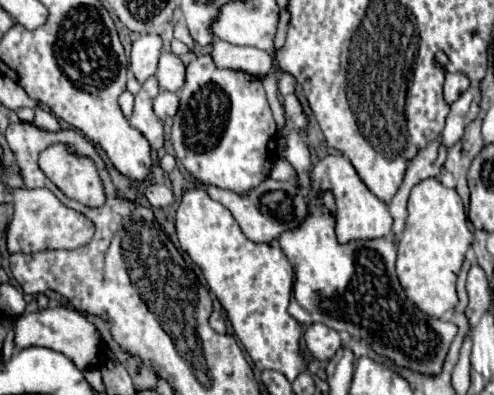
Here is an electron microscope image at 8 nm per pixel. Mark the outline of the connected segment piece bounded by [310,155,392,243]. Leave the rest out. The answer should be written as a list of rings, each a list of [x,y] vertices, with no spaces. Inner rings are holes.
[[[328,155],[320,159],[310,169],[310,183],[312,183],[312,195],[318,197],[326,191],[334,195],[336,203],[336,237],[340,243],[350,241],[366,241],[366,239],[380,239],[388,237],[392,231],[392,215],[384,201],[380,201],[358,177],[354,165],[344,155]]]

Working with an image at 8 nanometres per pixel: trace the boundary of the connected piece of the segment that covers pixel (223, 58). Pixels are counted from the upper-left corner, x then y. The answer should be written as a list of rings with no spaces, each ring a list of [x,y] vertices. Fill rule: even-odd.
[[[216,41],[212,47],[212,57],[216,65],[224,69],[240,69],[244,73],[252,73],[256,77],[264,77],[274,67],[274,59],[270,53],[256,47],[236,47],[226,41]]]

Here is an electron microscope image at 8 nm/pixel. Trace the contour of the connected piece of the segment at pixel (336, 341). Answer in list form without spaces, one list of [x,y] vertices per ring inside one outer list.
[[[322,323],[310,325],[304,333],[304,341],[306,341],[306,349],[318,361],[328,361],[336,353],[336,349],[340,349],[340,345],[342,345],[340,335]]]

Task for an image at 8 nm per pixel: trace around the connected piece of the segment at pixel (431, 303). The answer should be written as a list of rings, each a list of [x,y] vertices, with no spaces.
[[[428,179],[422,181],[412,189],[410,201],[408,201],[408,219],[406,219],[406,229],[400,235],[398,241],[398,259],[396,259],[396,275],[400,279],[400,285],[408,297],[408,301],[420,309],[422,313],[430,317],[444,317],[448,311],[452,311],[458,303],[456,295],[456,279],[460,273],[460,267],[464,263],[464,253],[472,245],[472,231],[468,229],[468,219],[464,213],[464,205],[460,195],[454,189],[444,187],[438,179]]]

